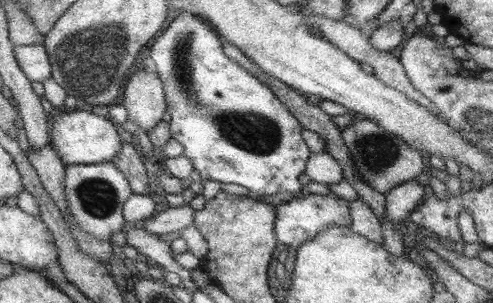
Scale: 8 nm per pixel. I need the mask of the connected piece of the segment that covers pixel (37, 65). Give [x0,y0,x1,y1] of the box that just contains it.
[16,42,54,84]

